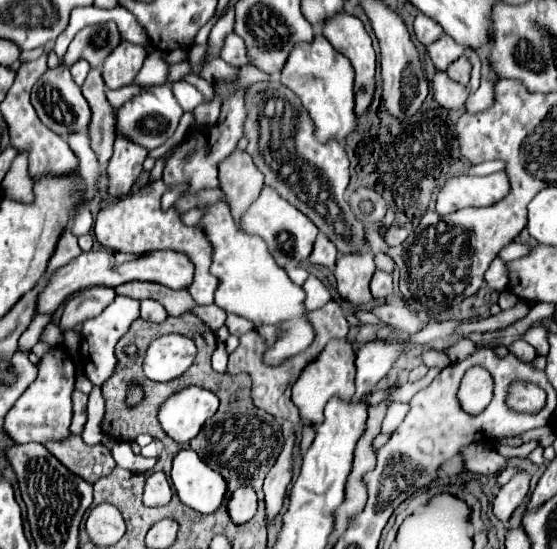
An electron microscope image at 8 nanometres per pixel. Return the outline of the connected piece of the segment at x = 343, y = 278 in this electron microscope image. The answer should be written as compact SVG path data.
M362 253L362 255L346 255L340 257L334 269L336 275L336 289L338 295L352 303L354 307L362 307L372 301L368 283L374 275L374 255L372 253Z

